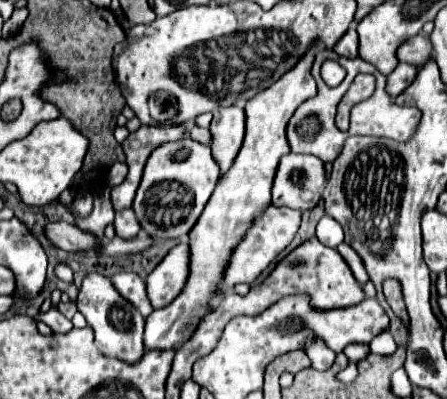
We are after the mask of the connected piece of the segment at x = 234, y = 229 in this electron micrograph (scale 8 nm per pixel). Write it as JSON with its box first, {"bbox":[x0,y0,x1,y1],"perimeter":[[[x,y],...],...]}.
{"bbox":[144,46,316,350],"perimeter":[[[314,46],[306,52],[306,56],[286,72],[278,82],[274,82],[268,90],[256,94],[246,102],[246,136],[244,144],[234,158],[230,170],[222,176],[220,184],[216,186],[210,202],[206,204],[202,218],[190,230],[190,274],[184,290],[178,298],[168,304],[166,308],[154,310],[146,318],[146,332],[144,332],[144,346],[148,350],[170,350],[186,342],[190,334],[194,334],[194,326],[202,322],[210,310],[214,310],[214,302],[222,300],[226,294],[218,288],[226,266],[230,262],[230,254],[234,246],[242,240],[242,234],[252,226],[254,218],[270,206],[270,188],[278,168],[278,162],[284,154],[290,152],[290,144],[286,138],[286,126],[292,118],[294,110],[308,98],[316,94],[316,82],[310,74],[310,66],[314,60]]]}

